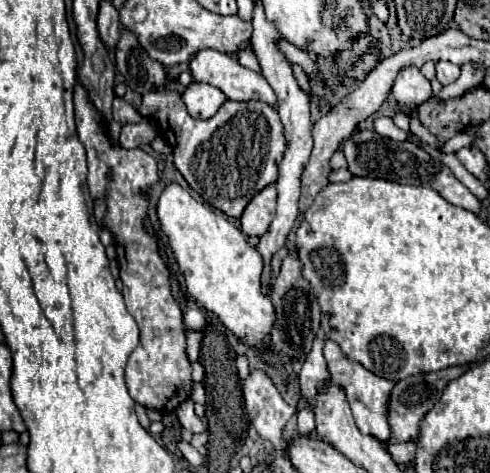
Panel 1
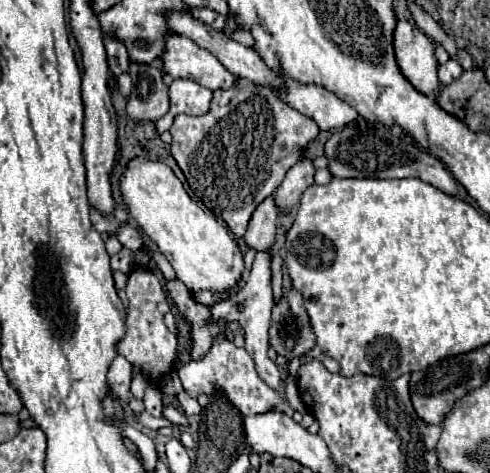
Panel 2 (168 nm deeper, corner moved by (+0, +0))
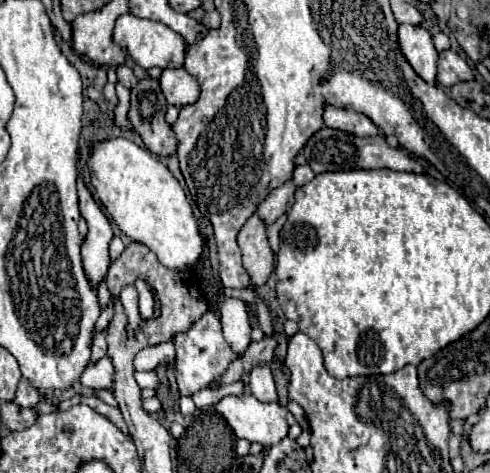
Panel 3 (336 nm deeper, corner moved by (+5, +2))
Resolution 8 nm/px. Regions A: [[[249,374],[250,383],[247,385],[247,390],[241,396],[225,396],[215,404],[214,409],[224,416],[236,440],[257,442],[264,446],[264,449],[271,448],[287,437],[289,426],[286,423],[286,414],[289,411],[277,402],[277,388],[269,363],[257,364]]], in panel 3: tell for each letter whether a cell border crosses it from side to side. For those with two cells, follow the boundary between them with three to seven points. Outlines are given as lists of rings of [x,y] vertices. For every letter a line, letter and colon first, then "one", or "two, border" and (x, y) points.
A: two, border (247, 390), (261, 401), (276, 401)

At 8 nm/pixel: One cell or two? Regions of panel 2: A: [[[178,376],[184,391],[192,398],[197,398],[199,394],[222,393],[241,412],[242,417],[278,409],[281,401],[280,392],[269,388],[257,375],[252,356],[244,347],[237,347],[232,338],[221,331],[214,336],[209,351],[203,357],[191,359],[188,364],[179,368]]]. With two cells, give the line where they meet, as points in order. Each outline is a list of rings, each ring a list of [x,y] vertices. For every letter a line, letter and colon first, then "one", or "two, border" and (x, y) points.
A: one

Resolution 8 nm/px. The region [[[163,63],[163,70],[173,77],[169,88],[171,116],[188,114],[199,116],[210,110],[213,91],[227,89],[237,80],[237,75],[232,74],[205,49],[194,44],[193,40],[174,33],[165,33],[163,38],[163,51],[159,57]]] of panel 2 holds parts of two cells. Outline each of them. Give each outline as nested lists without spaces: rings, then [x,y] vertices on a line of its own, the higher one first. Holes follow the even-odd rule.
[[[165,33],[163,51],[159,58],[163,70],[173,79],[194,80],[211,91],[227,89],[238,78],[211,52],[206,52],[194,44],[193,40],[179,34]]]
[[[176,78],[170,84],[169,99],[171,116],[188,114],[199,116],[210,110],[213,91],[194,80]]]

